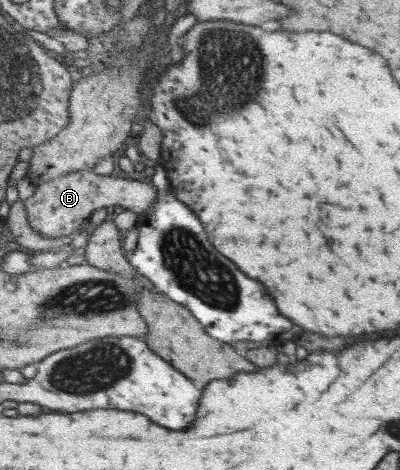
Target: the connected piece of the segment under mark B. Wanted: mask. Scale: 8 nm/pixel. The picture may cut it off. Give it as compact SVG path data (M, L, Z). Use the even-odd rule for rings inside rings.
M75 171L37 186L34 195L25 201L29 220L40 235L52 239L72 237L78 227L92 217L94 211L110 205L120 205L126 210L136 211L139 215L147 213L150 207L158 202L159 189L151 181L138 178L117 178L102 175L98 171Z

